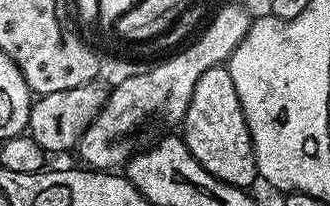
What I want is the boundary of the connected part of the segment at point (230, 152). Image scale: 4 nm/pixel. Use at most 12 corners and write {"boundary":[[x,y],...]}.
{"boundary":[[225,65],[198,81],[180,127],[224,184],[259,181],[252,136]]}

